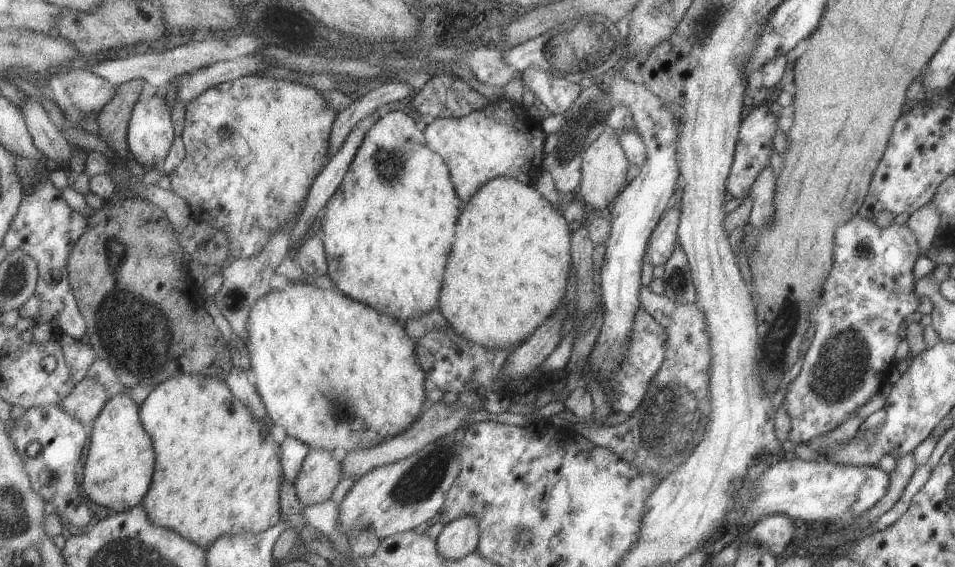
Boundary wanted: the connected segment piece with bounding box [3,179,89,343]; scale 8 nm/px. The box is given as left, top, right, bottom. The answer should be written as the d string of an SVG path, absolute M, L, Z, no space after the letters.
M43 179L34 185L34 193L24 194L3 246L9 252L23 249L38 262L40 277L35 294L19 309L19 316L31 318L37 323L47 323L56 337L67 334L77 342L87 343L89 328L70 283L68 260L77 241L88 229L89 217L73 210L61 196L61 189L55 188L51 180Z

